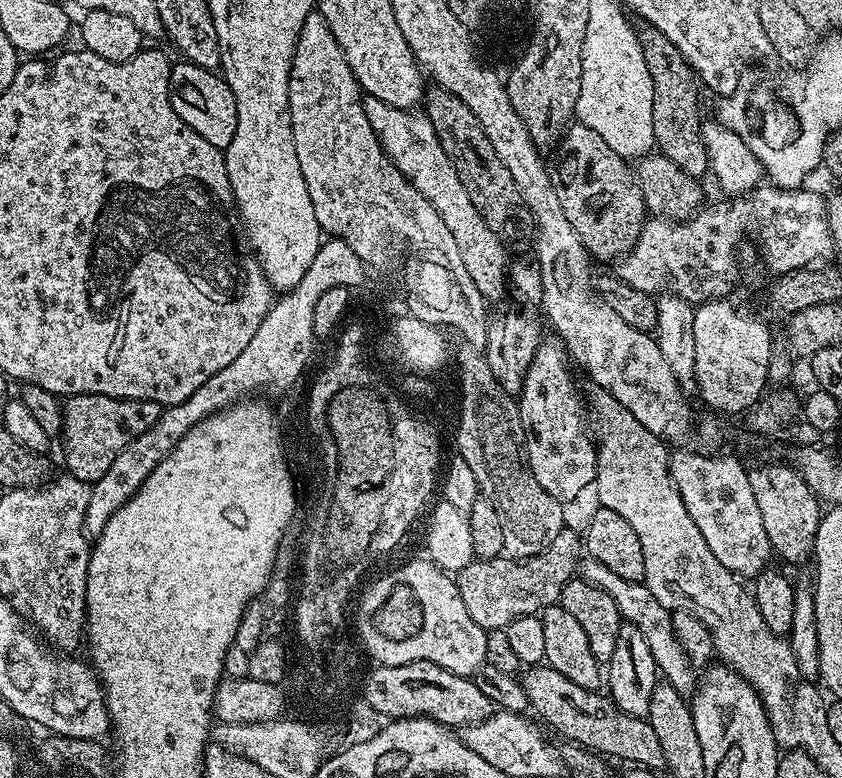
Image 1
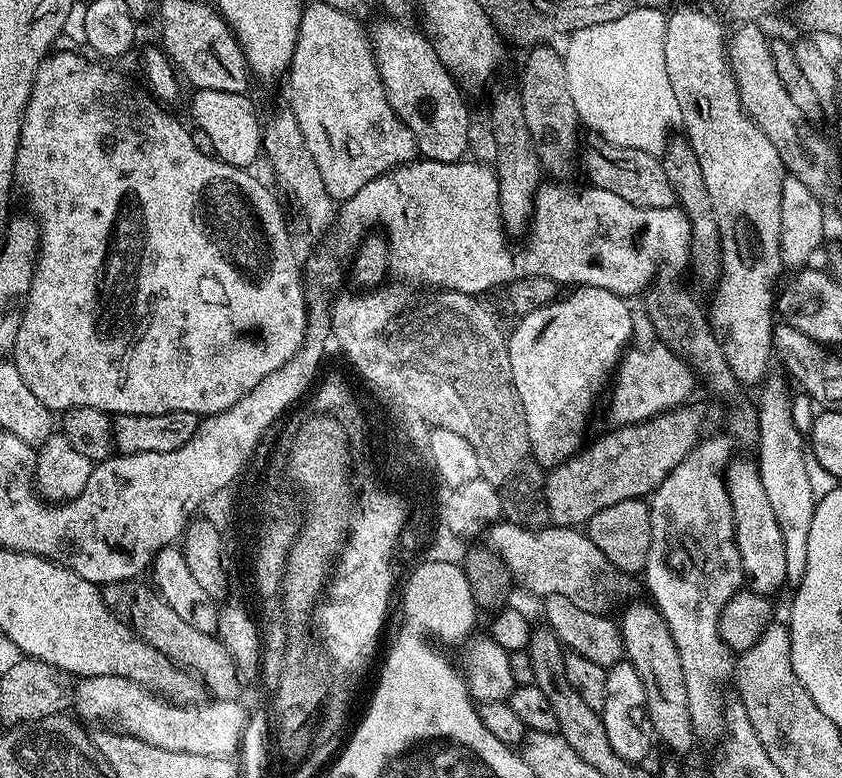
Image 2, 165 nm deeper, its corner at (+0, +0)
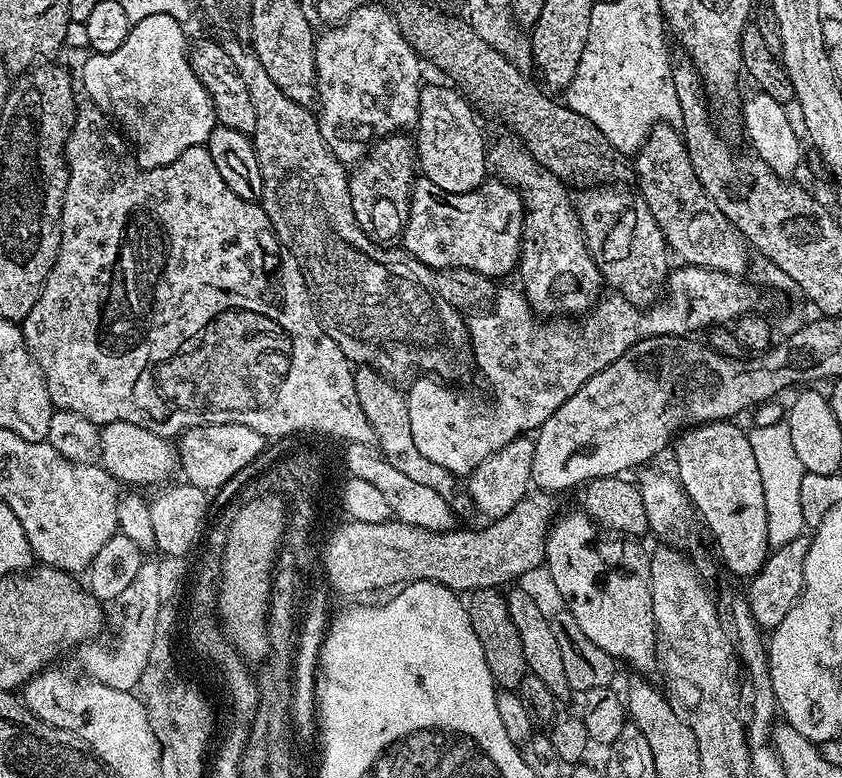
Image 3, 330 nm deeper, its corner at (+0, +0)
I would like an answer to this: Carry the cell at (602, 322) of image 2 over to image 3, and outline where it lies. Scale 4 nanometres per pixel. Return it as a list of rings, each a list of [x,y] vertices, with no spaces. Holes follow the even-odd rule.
[[[507,134],[489,143],[486,148],[493,172],[511,184],[524,199],[524,225],[520,231],[518,273],[524,279],[522,291],[532,311],[552,318],[557,314],[584,314],[601,295],[602,281],[594,258],[588,253],[580,229],[580,217],[574,200],[568,197],[565,181],[559,180],[524,148],[524,143]],[[600,292],[600,293],[599,293]],[[545,312],[545,313],[544,313]],[[556,312],[556,313],[555,313]],[[580,312],[580,313],[576,313]]]

